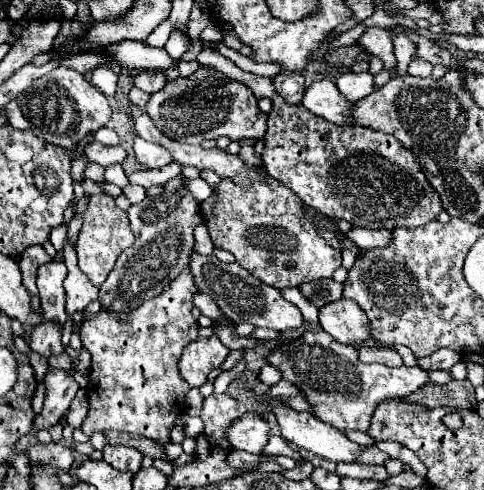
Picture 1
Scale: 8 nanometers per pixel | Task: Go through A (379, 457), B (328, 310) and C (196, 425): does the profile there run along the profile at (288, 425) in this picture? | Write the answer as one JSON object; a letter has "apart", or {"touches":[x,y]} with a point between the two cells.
{"A":{"touches":[360,452]},"B":"apart","C":"apart"}

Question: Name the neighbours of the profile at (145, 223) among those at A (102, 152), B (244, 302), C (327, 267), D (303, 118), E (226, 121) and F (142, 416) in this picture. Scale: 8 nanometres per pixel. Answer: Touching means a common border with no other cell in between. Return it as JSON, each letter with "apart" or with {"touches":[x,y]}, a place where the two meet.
{"A":"apart","B":{"touches":[188,257]},"C":{"touches":[201,212]},"D":"apart","E":"apart","F":{"touches":[146,300]}}

